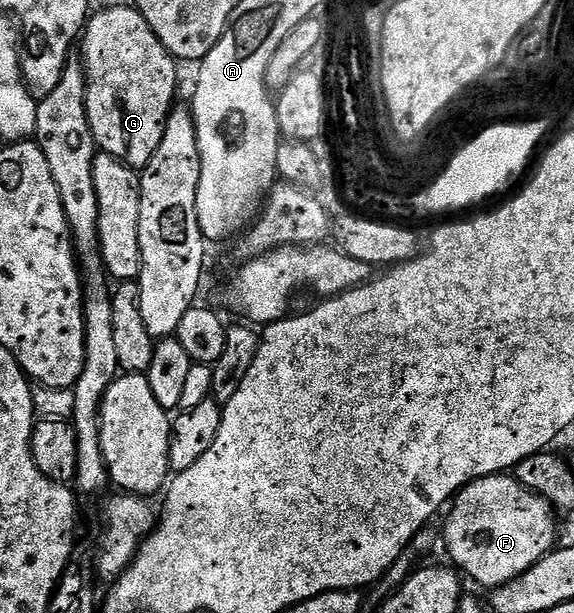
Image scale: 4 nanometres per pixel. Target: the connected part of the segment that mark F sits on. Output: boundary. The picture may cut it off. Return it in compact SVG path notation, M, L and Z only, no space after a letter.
M511 474L475 479L451 500L451 507L452 512L444 523L442 543L448 546L448 555L453 559L451 562L465 576L468 574L474 582L487 589L514 581L557 546L557 512L544 498L535 495Z

